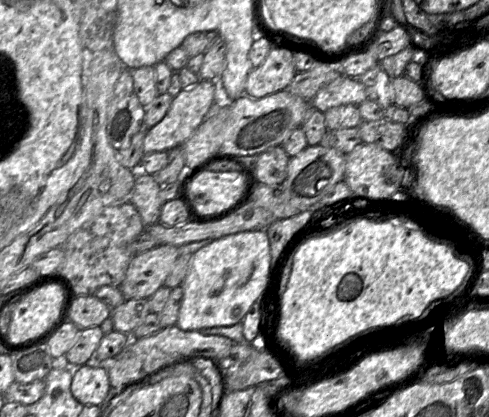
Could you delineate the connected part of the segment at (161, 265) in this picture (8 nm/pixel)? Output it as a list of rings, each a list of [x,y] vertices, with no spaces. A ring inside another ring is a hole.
[[[160,244],[135,255],[119,286],[125,300],[149,299],[170,274],[177,258],[179,247]]]

